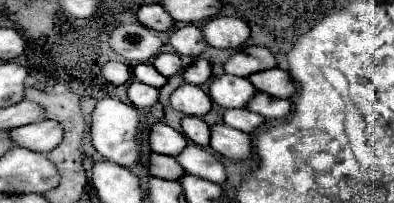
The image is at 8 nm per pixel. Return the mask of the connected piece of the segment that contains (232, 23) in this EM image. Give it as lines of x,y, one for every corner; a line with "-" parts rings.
216,16
202,26
202,36
214,48
238,50
240,46
246,44
246,40
250,36
250,28
240,18

